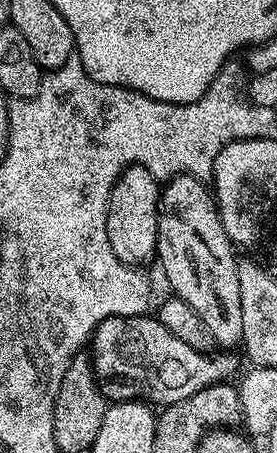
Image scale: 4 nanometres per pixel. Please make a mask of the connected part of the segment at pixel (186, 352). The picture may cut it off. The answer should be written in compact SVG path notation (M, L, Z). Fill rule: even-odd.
M152 315L111 317L103 321L90 338L92 371L100 383L100 389L112 403L143 401L153 407L163 407L178 403L182 399L190 399L190 395L198 395L198 391L206 387L227 382L232 376L237 376L236 361L232 356L228 351L216 351L209 355L182 343L178 335L170 335L170 331L166 331L160 320Z

